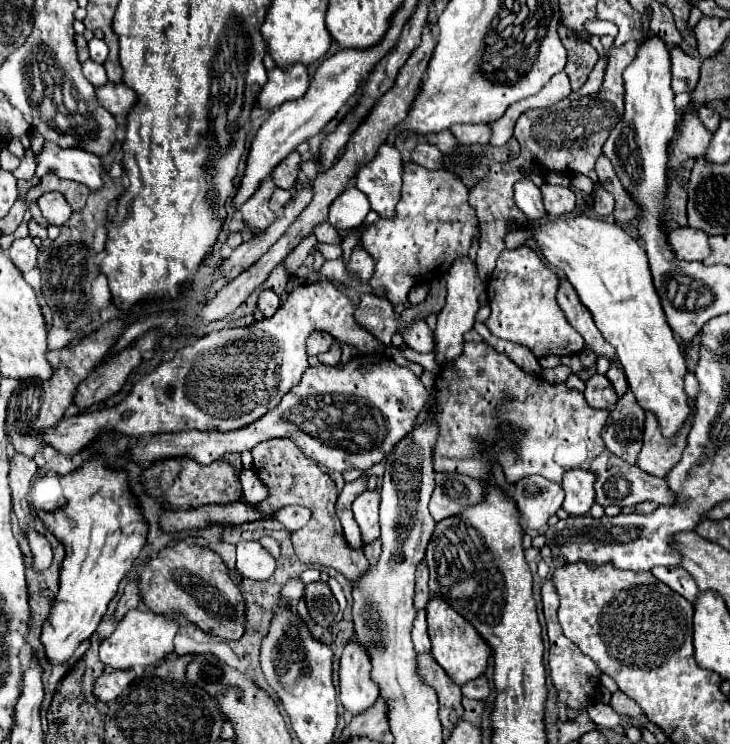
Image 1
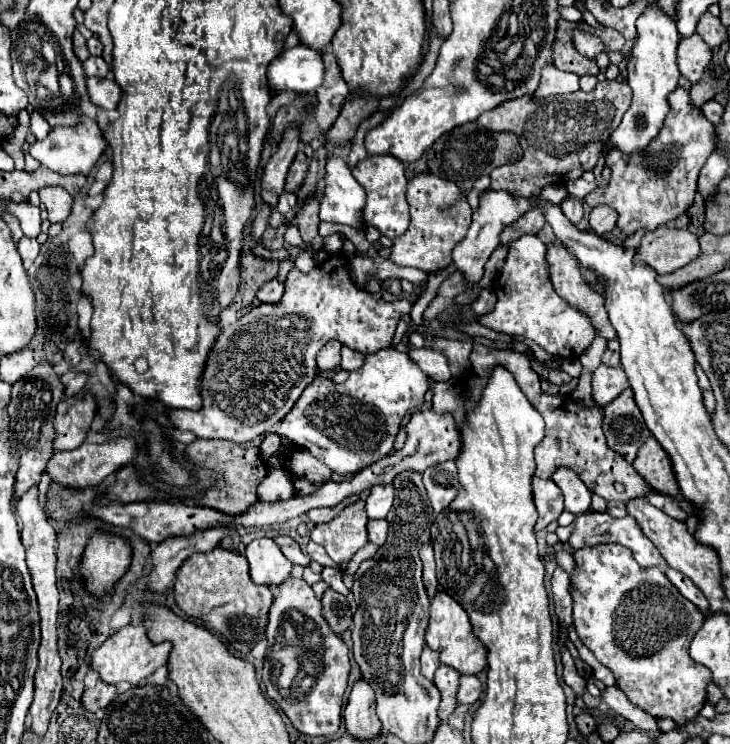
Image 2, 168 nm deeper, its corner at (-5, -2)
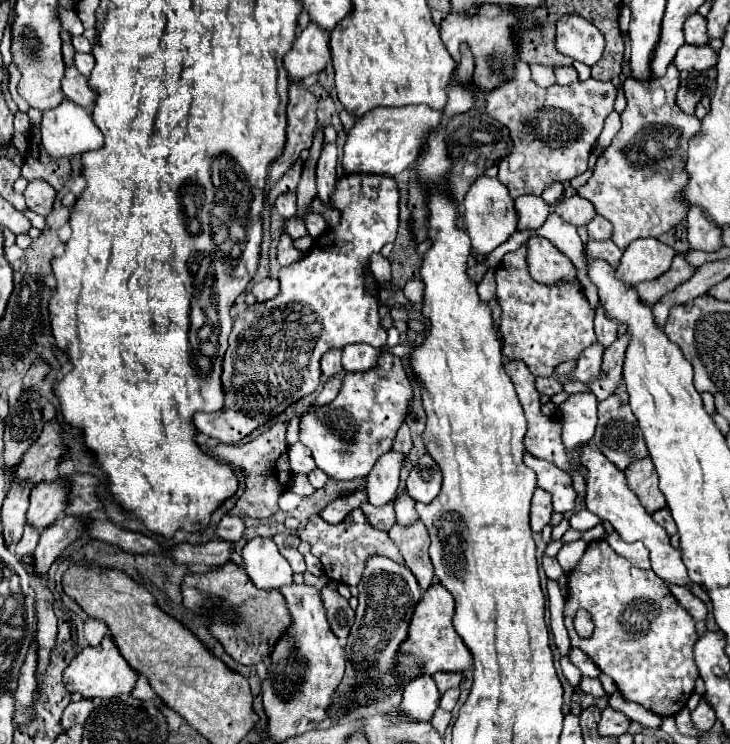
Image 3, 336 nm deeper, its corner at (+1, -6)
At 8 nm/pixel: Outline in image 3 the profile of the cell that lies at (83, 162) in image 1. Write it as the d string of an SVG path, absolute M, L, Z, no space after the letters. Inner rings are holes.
M62 100L56 108L52 110L44 110L42 112L42 146L46 148L46 152L50 156L80 156L82 152L88 150L96 150L104 144L104 136L98 130L98 126L92 122L92 116L88 110L84 110L82 106L70 102L70 100Z

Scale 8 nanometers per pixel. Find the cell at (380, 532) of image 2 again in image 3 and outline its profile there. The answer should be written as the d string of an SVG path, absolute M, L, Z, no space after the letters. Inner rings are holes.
M390 500L384 506L372 506L372 504L362 504L362 512L366 512L368 520L372 524L376 524L376 528L386 528L390 530L392 524L396 522L396 514L394 514L394 502Z

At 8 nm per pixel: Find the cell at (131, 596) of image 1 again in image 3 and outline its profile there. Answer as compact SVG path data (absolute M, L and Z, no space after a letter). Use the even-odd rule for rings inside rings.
M224 516L218 530L216 530L216 536L218 538L224 538L224 540L230 540L230 542L238 542L244 534L246 526L244 526L244 520L238 518L238 516Z

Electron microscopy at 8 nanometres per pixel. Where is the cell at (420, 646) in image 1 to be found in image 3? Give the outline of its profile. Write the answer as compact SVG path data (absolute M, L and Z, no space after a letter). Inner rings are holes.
M418 676L404 688L400 712L414 722L428 722L434 716L438 702L440 692L432 676Z

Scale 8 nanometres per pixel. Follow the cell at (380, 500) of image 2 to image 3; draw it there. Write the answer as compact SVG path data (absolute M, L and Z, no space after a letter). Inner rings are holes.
M388 450L378 458L372 472L368 474L368 502L374 506L386 504L386 500L396 496L396 488L400 482L400 470L406 462L406 454Z

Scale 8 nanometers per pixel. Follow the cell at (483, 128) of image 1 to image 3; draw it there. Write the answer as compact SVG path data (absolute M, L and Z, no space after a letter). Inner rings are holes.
M516 60L514 78L506 80L486 98L486 114L508 124L514 140L510 154L498 162L498 178L506 184L510 196L540 196L554 180L566 182L584 174L588 170L588 156L604 128L604 120L614 110L614 98L616 88L612 82L598 82L592 78L570 86L540 88L530 78L529 65ZM518 152L524 154L524 160Z

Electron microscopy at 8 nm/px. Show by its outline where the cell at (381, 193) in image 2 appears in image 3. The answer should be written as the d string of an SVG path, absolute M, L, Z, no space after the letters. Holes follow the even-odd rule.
M340 176L330 204L340 212L340 222L320 234L308 254L298 262L280 268L280 292L272 300L248 306L238 318L230 334L230 348L224 356L222 384L226 404L214 414L196 414L198 432L208 434L224 444L238 444L252 430L282 414L290 404L312 394L320 384L320 358L332 348L348 344L370 344L380 348L386 344L386 330L380 326L378 298L368 294L366 278L370 276L368 258L380 252L384 244L396 240L398 232L398 186L390 176Z

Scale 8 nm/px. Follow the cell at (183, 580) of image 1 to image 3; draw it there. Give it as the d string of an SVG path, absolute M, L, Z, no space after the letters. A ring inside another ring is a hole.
M228 562L222 568L216 568L212 572L188 574L182 584L184 606L190 610L194 610L198 606L198 610L202 612L202 606L206 604L206 598L210 598L210 596L222 600L228 606L234 606L242 614L242 622L226 626L224 622L214 620L214 624L210 626L212 628L210 632L224 646L224 650L240 664L258 664L266 656L272 654L276 642L282 638L284 630L292 624L292 618L286 608L286 600L280 596L278 590L256 588L254 582L250 580L250 576L246 574L246 570L244 572L242 570L244 570L242 566Z

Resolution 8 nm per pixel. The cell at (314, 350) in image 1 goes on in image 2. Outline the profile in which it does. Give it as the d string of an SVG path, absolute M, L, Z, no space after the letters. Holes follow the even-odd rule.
M330 340L322 346L322 350L316 356L316 364L320 372L330 372L340 366L340 348L342 344L338 340Z

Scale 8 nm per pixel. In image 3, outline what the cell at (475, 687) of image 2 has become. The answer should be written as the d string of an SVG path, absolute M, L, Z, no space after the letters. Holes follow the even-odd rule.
M450 688L450 690L446 690L446 692L442 694L440 708L450 712L450 710L456 706L456 702L458 702L458 696L460 696L460 688Z

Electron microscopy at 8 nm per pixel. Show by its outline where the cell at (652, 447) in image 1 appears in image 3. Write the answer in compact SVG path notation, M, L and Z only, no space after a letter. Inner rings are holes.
M642 458L630 464L630 468L626 468L626 482L648 514L654 514L666 506L666 500L658 488L658 474L654 472L650 458Z

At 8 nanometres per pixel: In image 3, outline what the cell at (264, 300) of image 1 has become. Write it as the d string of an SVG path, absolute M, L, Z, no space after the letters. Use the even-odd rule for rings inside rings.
M264 278L252 286L252 292L254 292L256 300L260 300L260 302L270 300L278 294L278 280L276 278Z

